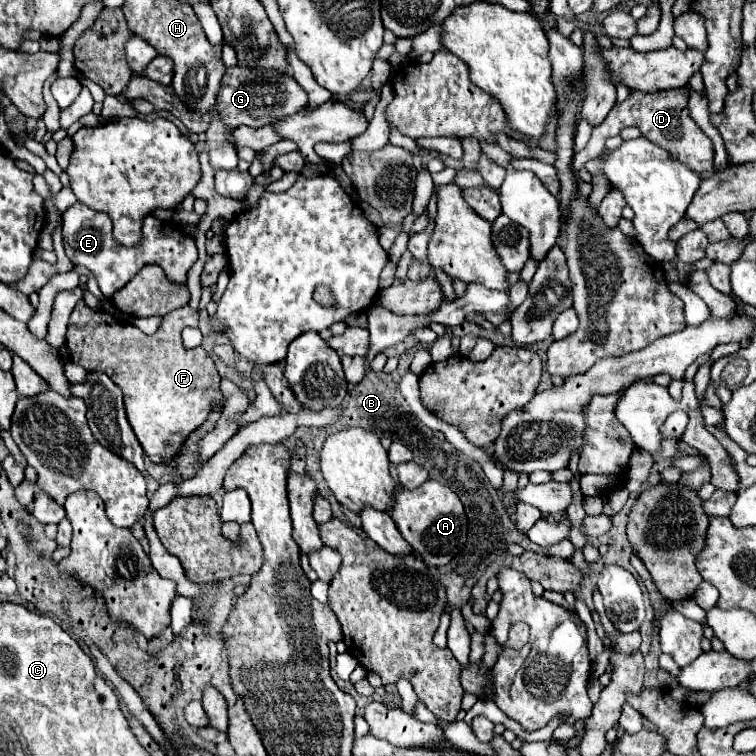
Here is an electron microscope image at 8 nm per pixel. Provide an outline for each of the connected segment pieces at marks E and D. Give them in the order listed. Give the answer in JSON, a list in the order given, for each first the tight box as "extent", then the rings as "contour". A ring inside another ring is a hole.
[{"extent":[62,203,198,299],"contour":[[[74,203],[70,209],[62,213],[62,237],[64,237],[64,249],[68,259],[74,265],[88,267],[96,277],[100,291],[108,299],[112,299],[112,295],[118,289],[122,289],[144,265],[160,265],[170,283],[186,285],[188,271],[198,259],[194,237],[184,233],[182,227],[176,227],[174,223],[168,221],[160,221],[154,215],[144,217],[140,245],[124,247],[116,243],[112,237],[110,217],[102,211],[94,211],[86,207],[84,203]]]},{"extent":[570,87,714,173],"contour":[[[686,87],[666,89],[666,91],[656,91],[656,93],[632,91],[626,101],[612,107],[612,111],[608,113],[608,117],[604,119],[604,123],[600,127],[592,129],[592,137],[590,137],[588,145],[582,151],[578,151],[574,155],[574,159],[572,159],[572,163],[570,163],[572,173],[578,173],[588,161],[596,159],[604,151],[604,141],[608,137],[618,135],[622,127],[638,127],[646,139],[650,139],[652,143],[666,149],[674,159],[684,163],[688,169],[696,171],[696,173],[712,173],[714,171],[714,147],[712,147],[712,141],[696,125],[696,121],[688,115],[686,101],[688,101],[688,89]]]}]

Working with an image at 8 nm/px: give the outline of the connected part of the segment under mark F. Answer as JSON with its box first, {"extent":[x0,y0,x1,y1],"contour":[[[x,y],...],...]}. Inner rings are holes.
{"extent":[66,303,222,463],"contour":[[[78,303],[70,315],[66,347],[70,349],[70,359],[82,365],[86,371],[100,371],[106,373],[124,393],[128,421],[144,449],[144,453],[154,463],[172,463],[178,457],[184,441],[192,431],[196,431],[212,413],[214,403],[222,399],[220,391],[220,375],[214,367],[214,361],[208,357],[204,349],[186,349],[182,345],[180,331],[184,327],[197,327],[199,313],[190,305],[170,311],[162,317],[162,323],[154,335],[142,333],[134,325],[124,325],[116,321],[112,315],[104,313],[102,309],[90,309],[84,303]]]}

